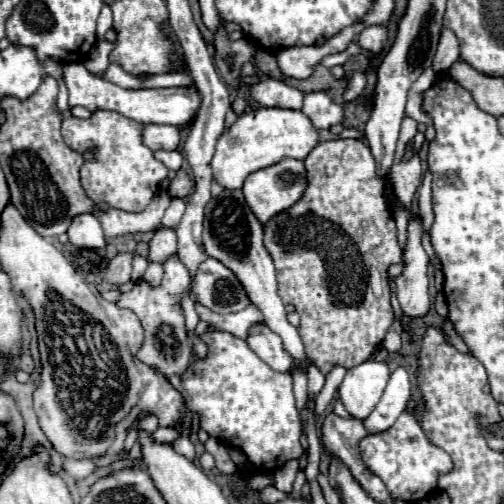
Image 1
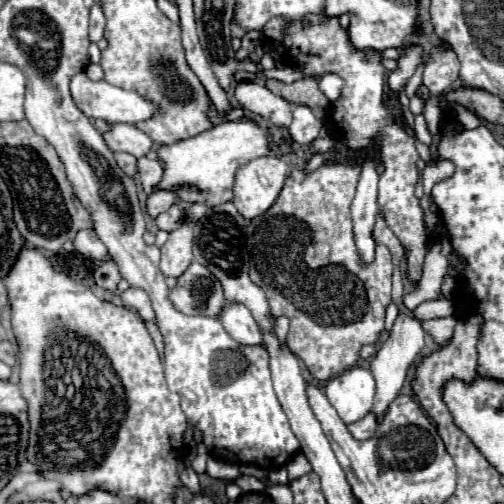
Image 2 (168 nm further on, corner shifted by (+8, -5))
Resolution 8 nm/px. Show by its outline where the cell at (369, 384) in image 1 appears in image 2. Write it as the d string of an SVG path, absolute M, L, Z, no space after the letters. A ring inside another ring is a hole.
M360 366L342 372L326 384L326 398L346 424L364 418L372 410L374 394L376 382L372 372Z

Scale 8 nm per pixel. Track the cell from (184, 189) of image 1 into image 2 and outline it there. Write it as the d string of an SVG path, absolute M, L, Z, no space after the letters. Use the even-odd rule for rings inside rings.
M156 190L148 196L148 214L156 218L158 214L166 212L172 204L176 204L176 194L172 190Z

